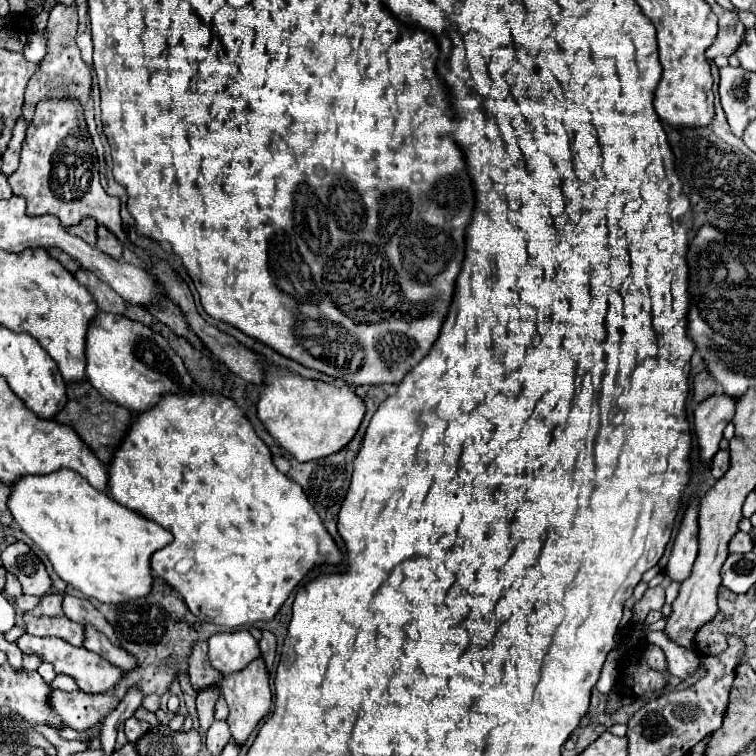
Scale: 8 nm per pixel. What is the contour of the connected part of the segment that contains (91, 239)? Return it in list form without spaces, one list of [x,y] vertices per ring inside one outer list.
[[[88,217],[86,221],[82,221],[80,225],[76,225],[76,227],[70,227],[70,231],[68,233],[72,233],[72,235],[76,235],[76,237],[82,237],[88,245],[96,245],[96,221],[92,219],[92,217]]]

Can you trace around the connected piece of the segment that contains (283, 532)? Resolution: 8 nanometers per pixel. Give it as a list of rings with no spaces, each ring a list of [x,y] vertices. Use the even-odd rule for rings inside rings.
[[[182,393],[182,397],[162,397],[162,401],[158,401],[158,405],[152,411],[146,411],[146,413],[138,415],[134,419],[134,425],[130,427],[130,433],[126,435],[126,441],[118,447],[118,453],[114,453],[114,461],[108,467],[108,475],[110,475],[110,481],[108,481],[110,483],[110,497],[114,501],[128,507],[130,511],[140,513],[146,519],[152,519],[160,527],[170,529],[170,533],[174,535],[174,541],[170,545],[166,545],[164,549],[154,553],[152,569],[158,573],[158,577],[166,579],[168,585],[174,587],[182,595],[188,609],[200,621],[208,621],[208,623],[214,623],[214,625],[224,625],[224,627],[230,627],[230,629],[242,627],[242,625],[254,625],[258,621],[270,621],[270,619],[274,619],[274,615],[278,613],[282,603],[288,599],[292,589],[316,565],[324,565],[324,563],[326,565],[338,565],[342,561],[342,553],[340,553],[338,545],[334,543],[330,533],[324,529],[318,513],[310,505],[310,501],[304,495],[302,487],[276,469],[270,449],[254,433],[250,421],[242,413],[242,409],[238,409],[238,405],[234,401],[224,399],[216,393]]]

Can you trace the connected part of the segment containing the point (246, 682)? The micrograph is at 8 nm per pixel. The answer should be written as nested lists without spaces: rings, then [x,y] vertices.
[[[262,657],[258,661],[252,661],[242,673],[224,675],[222,685],[220,685],[220,693],[222,693],[222,697],[226,699],[226,703],[230,707],[230,715],[228,715],[226,723],[230,727],[232,741],[236,745],[244,745],[244,741],[250,737],[254,727],[270,713],[270,707],[272,707],[272,693],[270,693],[268,673],[266,673]]]

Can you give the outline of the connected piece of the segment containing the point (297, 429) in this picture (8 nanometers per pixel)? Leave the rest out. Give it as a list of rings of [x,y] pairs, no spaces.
[[[278,367],[268,369],[266,387],[256,407],[258,419],[268,433],[302,463],[342,451],[354,439],[366,413],[364,401],[348,385],[336,387],[324,381],[304,379]]]

